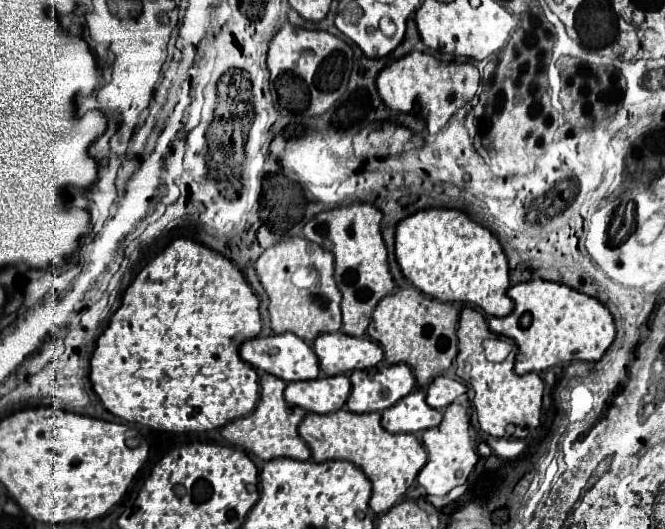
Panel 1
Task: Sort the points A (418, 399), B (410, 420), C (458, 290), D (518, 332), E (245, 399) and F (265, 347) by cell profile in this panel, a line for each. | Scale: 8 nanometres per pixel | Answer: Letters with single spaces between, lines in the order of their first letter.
A B
C
D
E
F

